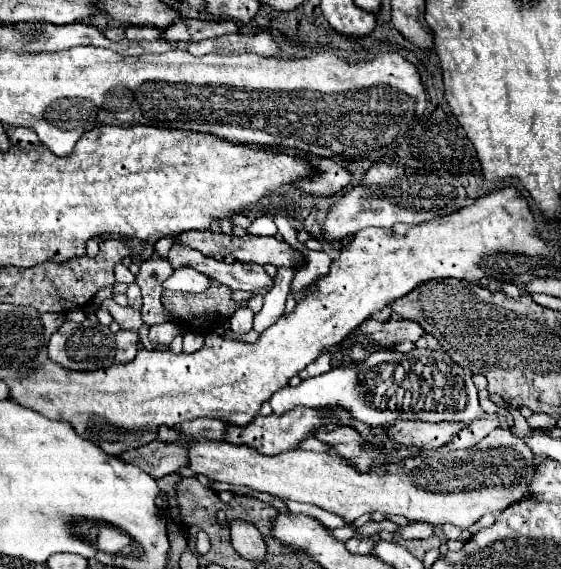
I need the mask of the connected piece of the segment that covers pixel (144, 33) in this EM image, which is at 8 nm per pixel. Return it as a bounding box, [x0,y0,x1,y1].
[126,27,162,41]

